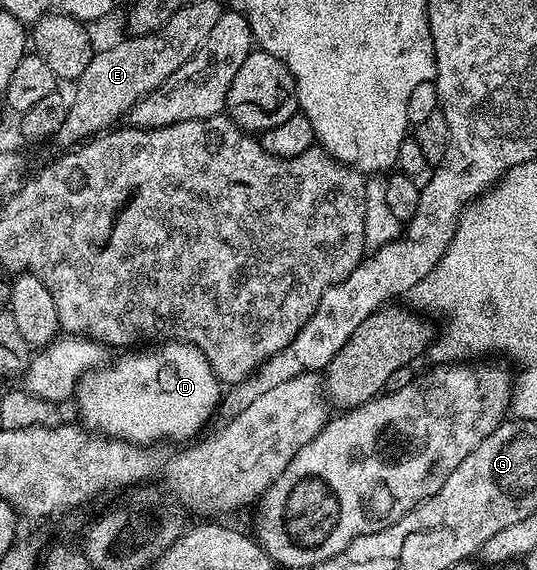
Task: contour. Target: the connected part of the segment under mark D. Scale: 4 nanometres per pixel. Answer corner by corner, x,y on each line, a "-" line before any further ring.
157,342
144,350
129,350
118,356
121,356
118,360
110,359
104,366
86,372
77,384
75,401
77,400
77,408
81,411
79,420
90,432
146,446
160,445
160,440
189,442
198,435
196,432
212,418
213,411
222,403
222,381
217,379
207,358
194,344

